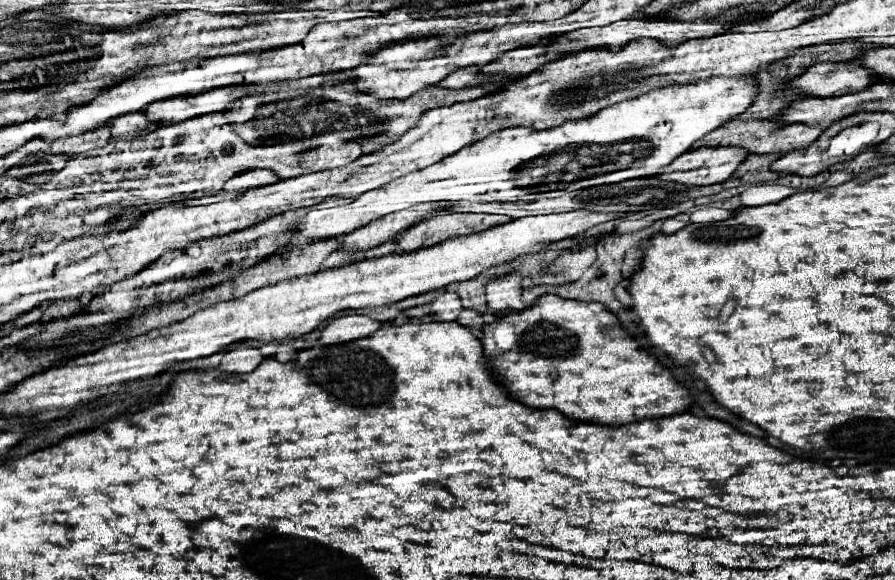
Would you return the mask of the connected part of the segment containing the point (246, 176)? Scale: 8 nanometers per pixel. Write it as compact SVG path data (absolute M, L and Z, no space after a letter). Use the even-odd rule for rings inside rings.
M252 169L246 173L240 173L236 177L232 177L230 181L226 181L224 191L238 191L238 189L254 189L254 187L262 187L262 185L270 185L280 181L280 177L270 171L270 169Z

